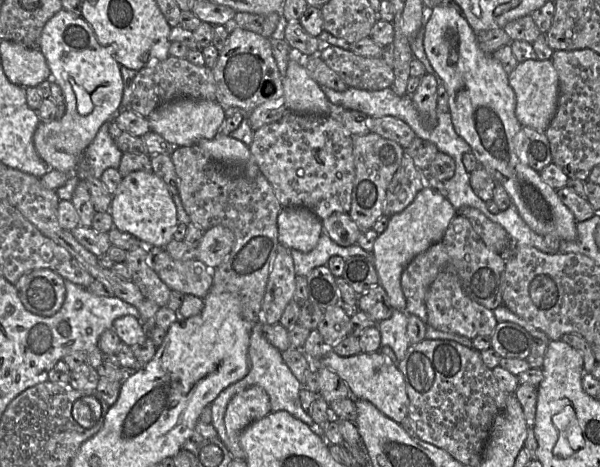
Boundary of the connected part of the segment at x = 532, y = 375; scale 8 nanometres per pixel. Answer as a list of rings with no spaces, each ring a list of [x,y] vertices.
[[[541,368],[529,369],[517,375],[519,386],[513,393],[519,401],[528,428],[533,428],[535,423],[538,385],[543,379]]]

